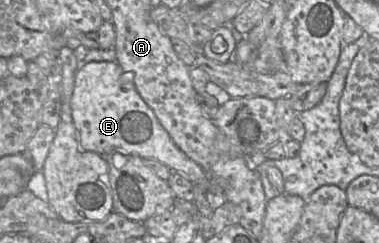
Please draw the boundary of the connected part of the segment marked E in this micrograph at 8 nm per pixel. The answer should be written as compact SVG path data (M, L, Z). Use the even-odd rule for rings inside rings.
M95 61L78 68L70 102L73 124L81 146L99 155L121 153L154 159L183 174L196 185L207 186L211 178L199 164L177 147L150 107L136 91L133 77L117 62Z

